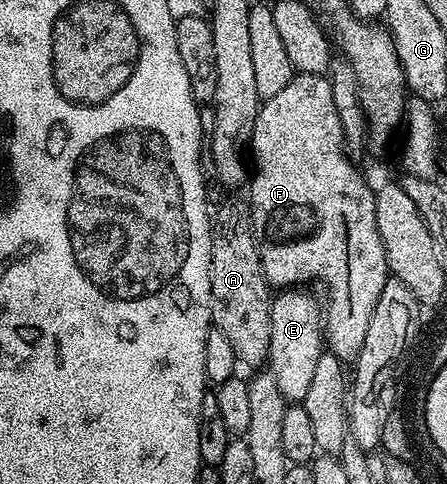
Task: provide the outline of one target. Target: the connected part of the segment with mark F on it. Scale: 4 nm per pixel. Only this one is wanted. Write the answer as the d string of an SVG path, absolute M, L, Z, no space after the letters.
M294 74L293 79L288 83L288 85L281 90L279 93L275 93L275 97L264 100L261 104L261 108L257 110L257 116L255 117L255 129L253 130L253 146L251 148L251 167L252 175L251 182L248 184L247 192L247 202L249 205L249 211L253 215L253 232L257 238L257 248L259 249L259 261L263 265L263 273L265 274L265 280L268 281L270 288L273 289L293 289L298 285L313 285L313 283L318 279L323 286L329 290L329 307L327 303L327 318L323 323L323 339L327 344L328 354L334 355L335 357L341 359L342 361L353 361L356 360L357 354L363 349L363 337L367 337L367 325L371 325L371 313L375 313L375 305L379 301L379 293L383 293L383 285L390 279L389 274L389 262L387 261L387 253L383 249L383 241L379 237L379 229L375 225L375 191L365 184L362 172L358 170L352 159L349 158L345 153L345 138L343 137L343 129L339 125L339 113L335 109L335 97L331 97L331 85L329 84L328 78L324 75L299 75Z

